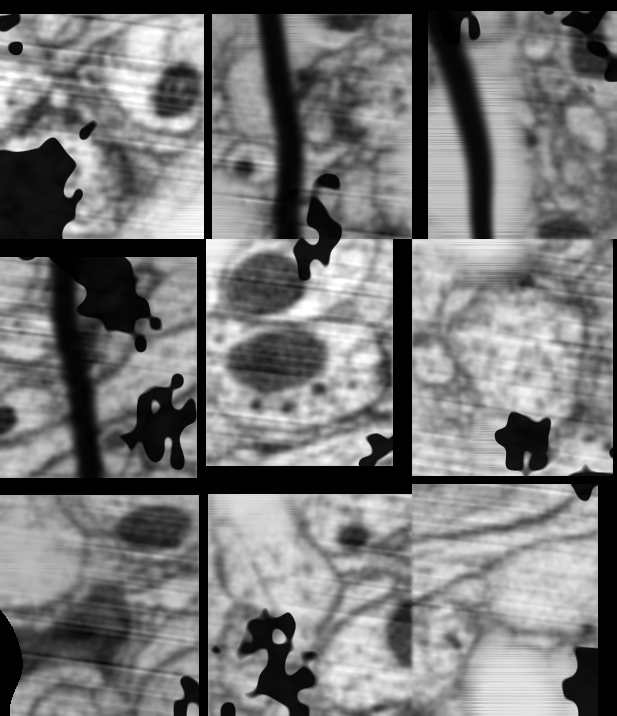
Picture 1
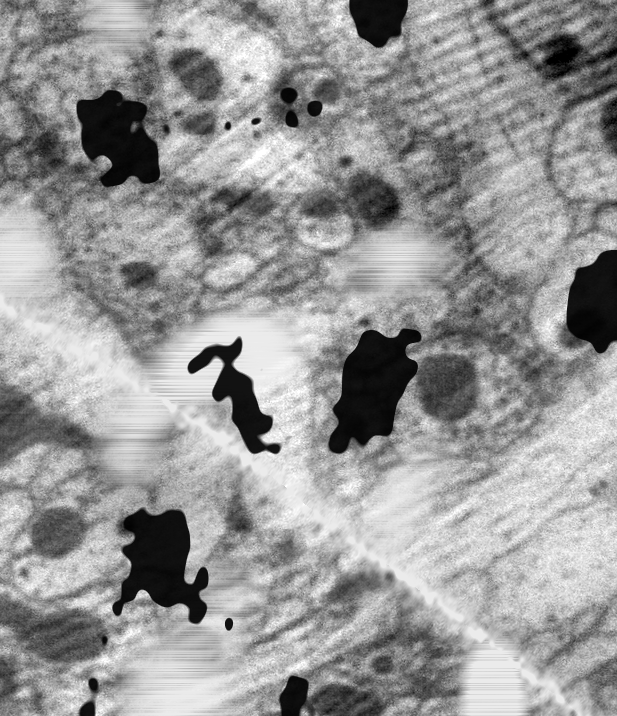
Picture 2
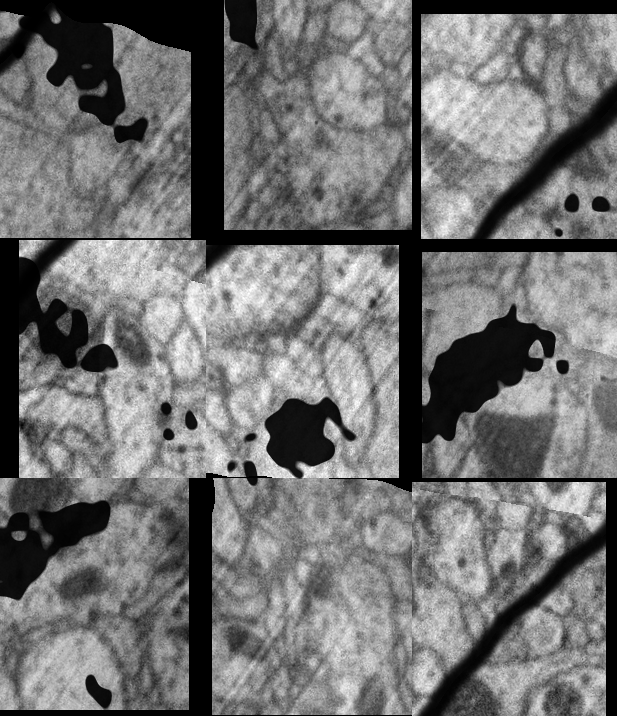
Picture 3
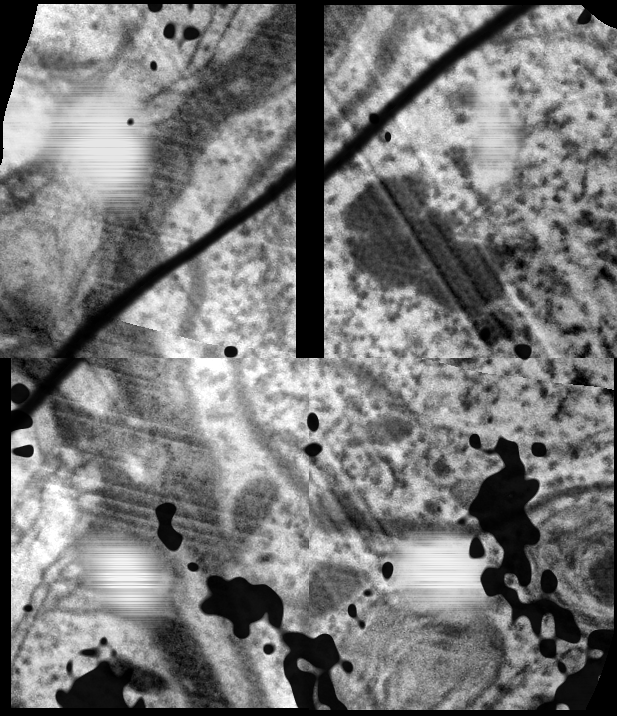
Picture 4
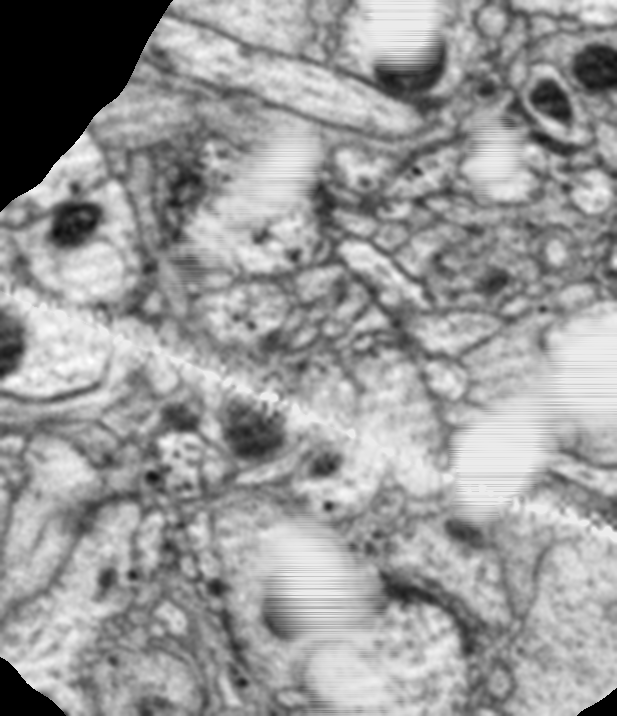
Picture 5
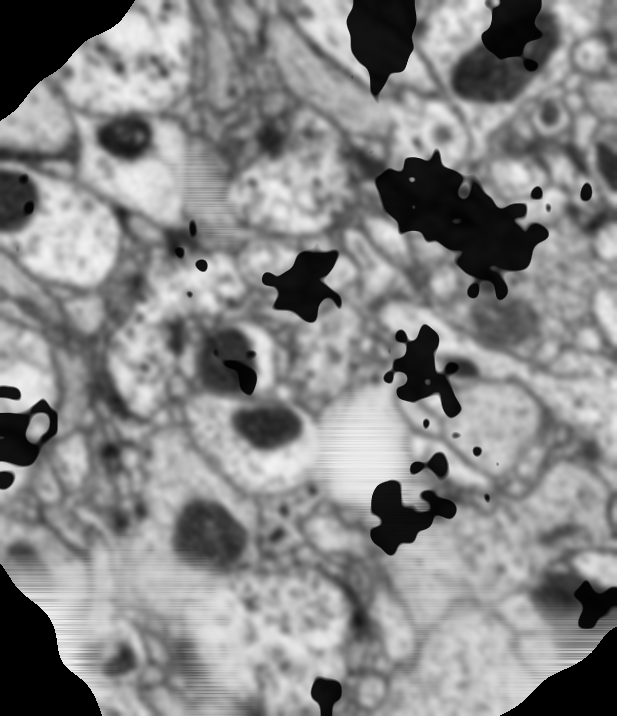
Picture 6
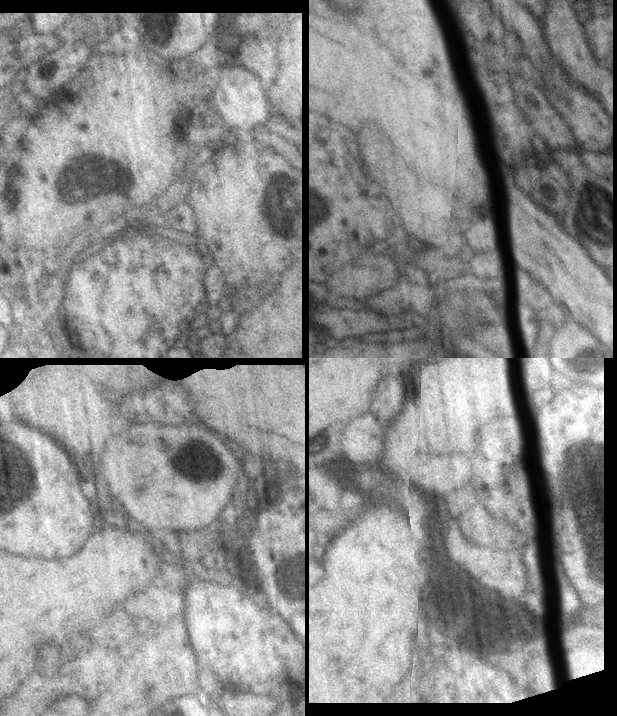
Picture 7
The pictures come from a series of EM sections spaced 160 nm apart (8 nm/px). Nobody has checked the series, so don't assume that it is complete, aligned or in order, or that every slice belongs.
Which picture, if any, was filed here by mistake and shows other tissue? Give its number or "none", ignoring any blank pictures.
4

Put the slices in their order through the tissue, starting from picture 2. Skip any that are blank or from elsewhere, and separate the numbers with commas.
2, 7, 1, 5, 6, 3

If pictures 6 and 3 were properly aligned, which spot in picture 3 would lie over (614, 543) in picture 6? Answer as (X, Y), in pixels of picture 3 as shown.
(552, 127)

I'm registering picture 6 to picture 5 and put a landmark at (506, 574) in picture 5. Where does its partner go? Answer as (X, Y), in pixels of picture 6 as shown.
(411, 588)

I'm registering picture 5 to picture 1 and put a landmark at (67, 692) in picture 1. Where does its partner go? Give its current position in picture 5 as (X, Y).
(604, 442)

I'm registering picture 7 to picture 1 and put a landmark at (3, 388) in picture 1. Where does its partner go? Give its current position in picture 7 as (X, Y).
(551, 361)

